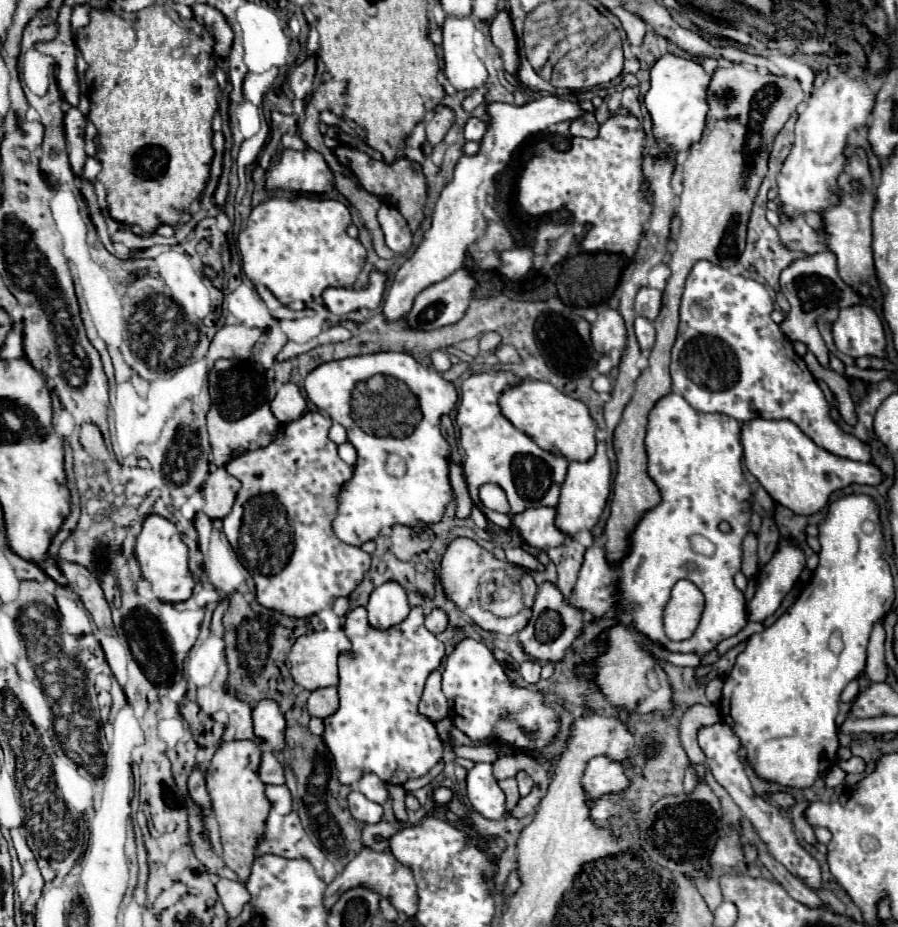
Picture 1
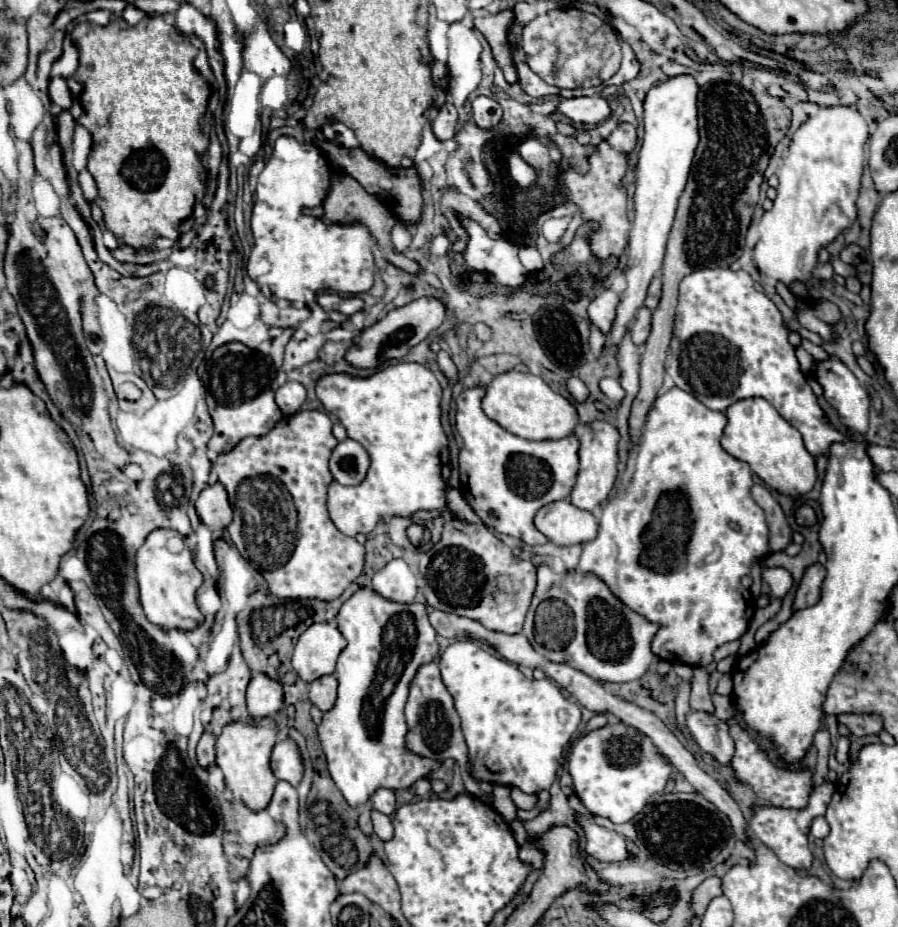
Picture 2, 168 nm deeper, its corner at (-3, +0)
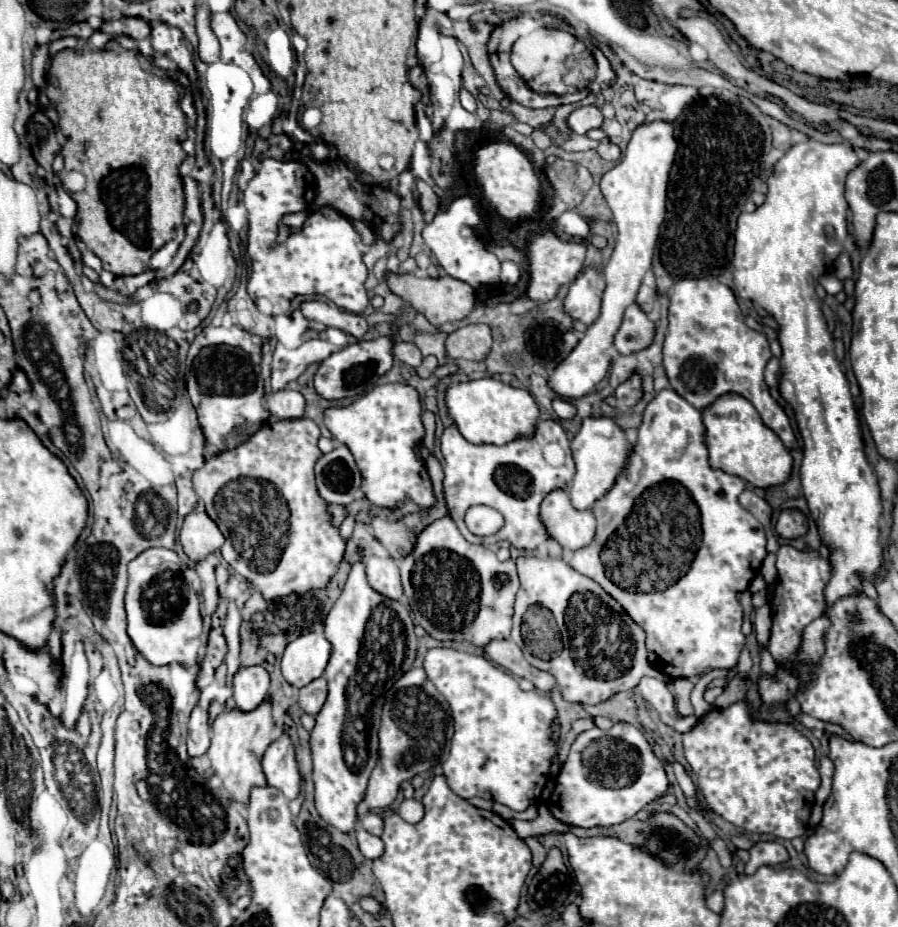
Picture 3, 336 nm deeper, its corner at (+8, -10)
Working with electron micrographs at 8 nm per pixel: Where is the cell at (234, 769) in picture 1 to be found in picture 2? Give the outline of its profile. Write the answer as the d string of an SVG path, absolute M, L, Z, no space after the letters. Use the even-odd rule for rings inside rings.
M262 719L254 725L248 723L230 723L222 729L222 735L216 739L216 765L224 773L226 787L234 795L234 801L242 801L252 811L262 811L268 807L278 779L270 769L270 753L276 743L276 723L274 719Z

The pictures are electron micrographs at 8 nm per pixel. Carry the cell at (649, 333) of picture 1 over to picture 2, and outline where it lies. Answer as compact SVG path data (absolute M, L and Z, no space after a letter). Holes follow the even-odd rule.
M642 307L638 311L638 315L636 315L634 325L632 325L632 341L636 345L642 345L646 341L646 337L650 335L650 325L652 325L650 321L652 321L652 311L646 309L646 307Z

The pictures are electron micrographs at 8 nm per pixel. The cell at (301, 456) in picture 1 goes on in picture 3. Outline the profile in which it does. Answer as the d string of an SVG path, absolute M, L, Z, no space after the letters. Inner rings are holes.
M311 419L271 421L235 449L207 459L191 479L197 499L205 505L205 513L225 535L225 545L221 547L223 559L239 575L245 575L253 585L257 585L265 599L325 587L345 553L345 539L339 535L339 527L331 525L329 505L319 491L315 491L313 467L321 457L317 439L319 427Z

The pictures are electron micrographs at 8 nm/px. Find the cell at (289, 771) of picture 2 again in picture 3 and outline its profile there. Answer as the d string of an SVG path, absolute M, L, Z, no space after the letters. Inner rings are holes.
M281 735L277 741L273 741L267 747L263 755L263 771L265 771L267 783L271 787L281 789L289 801L293 801L299 795L301 775L299 775L295 749L289 735Z

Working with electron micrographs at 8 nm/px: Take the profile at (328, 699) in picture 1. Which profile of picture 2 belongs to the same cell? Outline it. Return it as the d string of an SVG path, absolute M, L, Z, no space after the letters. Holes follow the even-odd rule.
M334 675L320 677L310 683L310 701L324 713L330 711L338 699L338 681Z

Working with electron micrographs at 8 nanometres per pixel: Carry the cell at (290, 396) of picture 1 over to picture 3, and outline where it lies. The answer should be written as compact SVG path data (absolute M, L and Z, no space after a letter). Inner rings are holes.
M291 389L271 393L265 405L275 419L301 419L305 413L305 397L299 391Z

